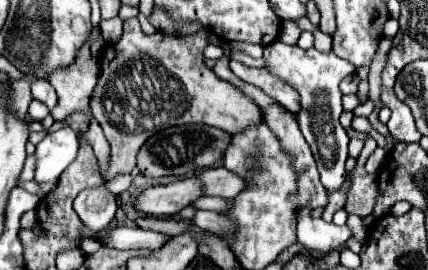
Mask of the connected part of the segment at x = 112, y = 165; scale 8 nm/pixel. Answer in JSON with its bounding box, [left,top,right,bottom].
[91,17,261,181]

